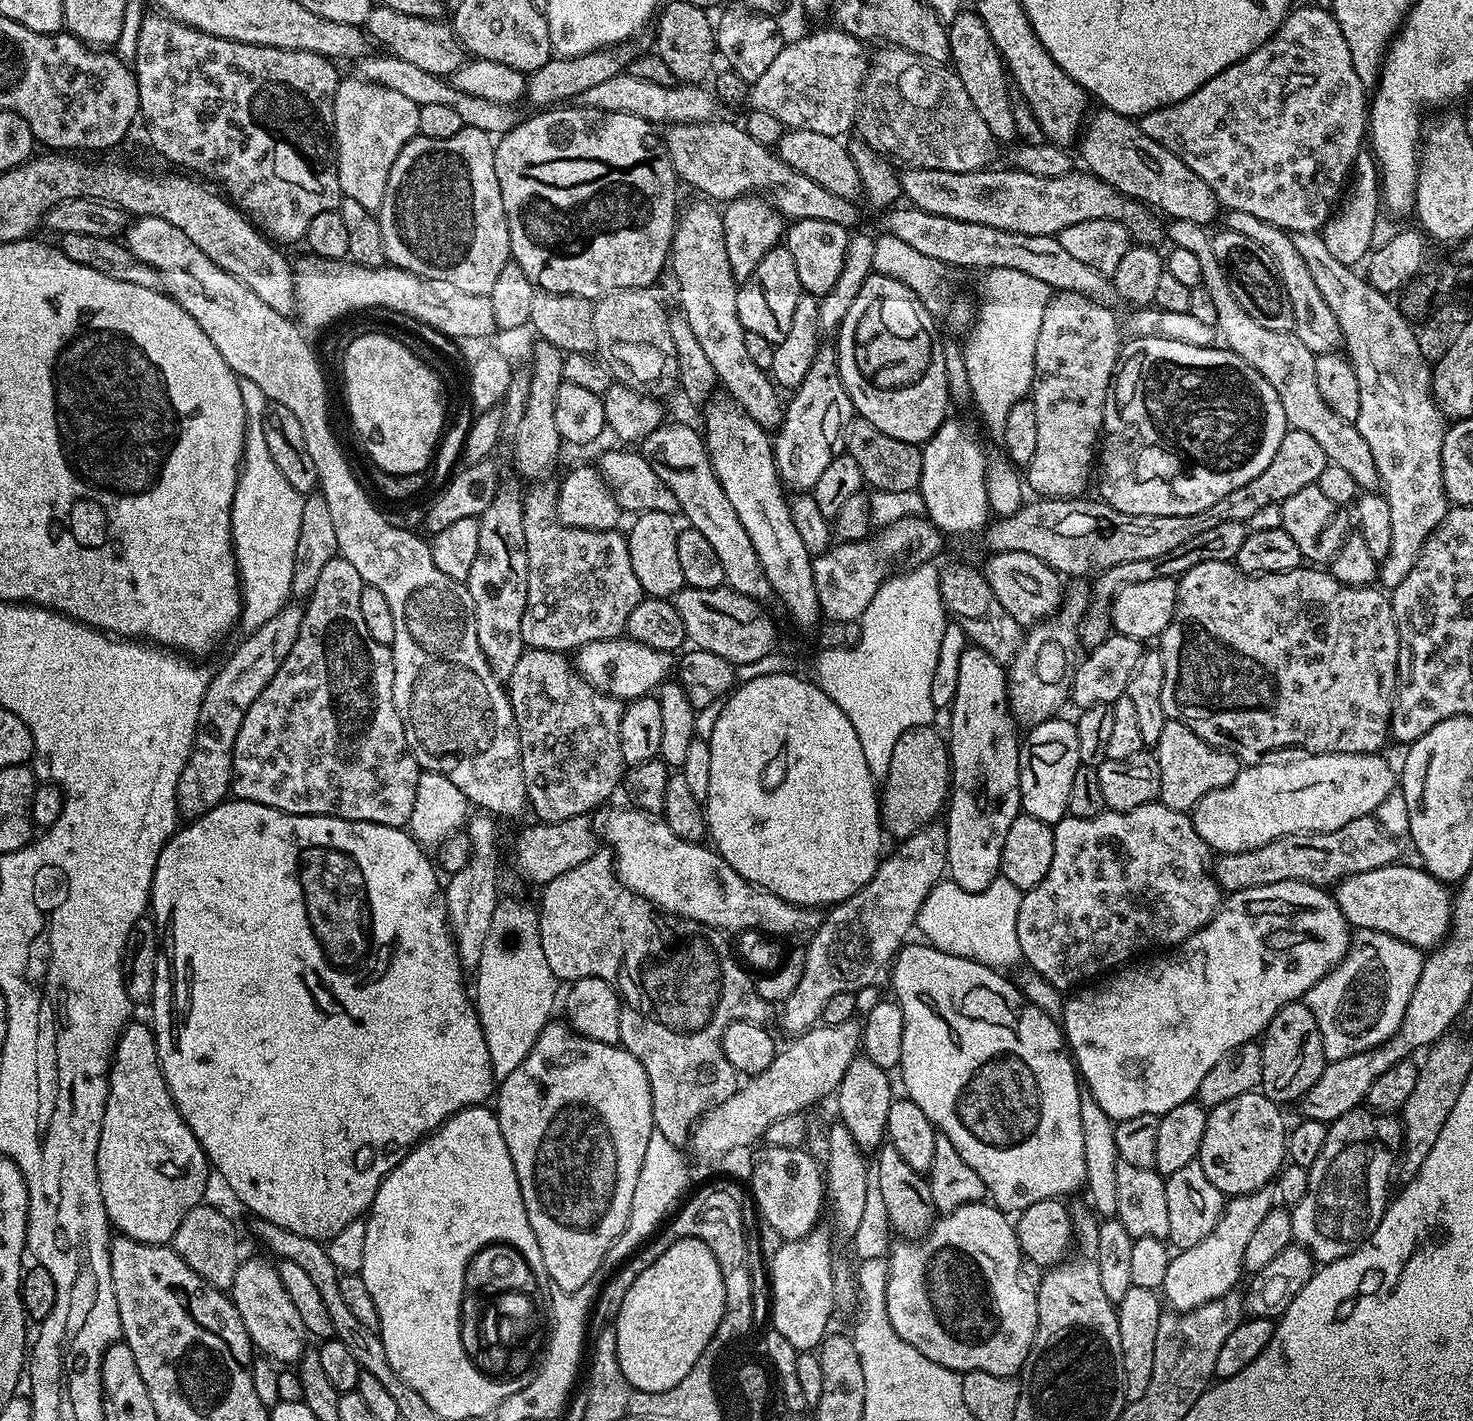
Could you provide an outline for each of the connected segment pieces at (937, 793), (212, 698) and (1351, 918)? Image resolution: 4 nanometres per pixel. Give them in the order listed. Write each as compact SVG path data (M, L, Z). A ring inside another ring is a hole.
M935 727L911 728L898 738L894 745L894 758L890 758L890 770L882 781L879 789L880 798L880 822L885 833L897 836L897 841L903 842L909 836L913 836L918 830L922 830L927 824L933 823L936 816L945 811L950 795L950 757L948 746L943 735L935 732Z
M295 603L285 604L270 622L262 622L262 626L251 629L232 657L211 675L200 707L196 741L178 780L176 806L181 817L198 818L214 806L223 804L229 795L234 738L238 738L238 730L242 730L242 718L246 718L246 710L254 706L254 698L270 686L270 678L278 674L278 666L286 662L286 654L290 654L298 638L304 608Z
M1389 866L1378 870L1362 870L1362 874L1348 876L1334 888L1334 899L1349 925L1359 926L1375 932L1390 932L1394 938L1406 940L1410 946L1421 950L1432 950L1447 935L1450 923L1450 888L1447 884L1425 873L1423 867L1400 868Z

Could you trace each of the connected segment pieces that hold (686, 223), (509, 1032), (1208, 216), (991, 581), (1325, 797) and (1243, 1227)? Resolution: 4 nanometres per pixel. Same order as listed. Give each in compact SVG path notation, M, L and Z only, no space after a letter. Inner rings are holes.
M696 198L688 209L679 213L676 221L676 233L672 235L672 251L670 253L670 272L676 279L676 288L680 291L679 311L683 312L686 322L690 322L690 330L698 337L702 351L706 353L706 359L710 366L714 366L714 374L717 381L725 388L727 395L739 404L744 412L748 413L758 426L765 430L779 429L784 421L785 405L780 404L781 393L774 383L771 375L765 369L754 366L746 351L744 341L745 330L738 318L738 298L736 289L738 281L732 277L730 270L730 258L726 258L726 234L724 233L724 217L721 209L713 201L707 198Z
M504 899L497 903L494 922L490 922L490 934L486 934L486 946L482 946L482 958L474 976L474 1003L482 1034L486 1036L486 1050L490 1050L492 1075L497 1081L505 1080L526 1062L534 1042L538 1042L538 1034L553 1019L552 1007L558 1004L558 981L550 966L546 966L546 954L542 954L540 918L533 905L531 908L516 900Z
M1103 106L1097 109L1087 117L1078 140L1083 167L1087 171L1108 183L1114 192L1139 200L1153 209L1161 208L1172 220L1208 226L1216 215L1221 215L1222 206L1217 202L1214 190L1210 190L1210 186L1206 186L1206 182L1202 182L1182 158L1170 154L1166 146L1158 146L1154 138L1146 138L1133 117Z
M997 552L987 557L989 560L982 564L982 571L990 590L994 590L994 598L1002 602L1002 606L1010 613L1010 618L1022 626L1039 624L1042 620L1047 620L1057 608L1060 607L1062 599L1062 577L1059 572L1055 572L1046 562L1034 558L1034 554L1022 554L1021 552Z
M1273 750L1263 757L1259 762L1252 762L1249 766L1241 767L1238 778L1234 778L1234 782L1230 782L1228 786L1222 786L1222 790L1210 790L1210 794L1206 794L1206 798L1202 798L1191 810L1192 825L1194 830L1198 830L1198 838L1202 838L1202 842L1208 844L1209 849L1213 853L1223 854L1225 852L1241 852L1242 850L1250 850L1251 848L1261 848L1266 842L1270 842L1274 838L1282 838L1290 834L1298 834L1299 832L1329 832L1330 830L1338 830L1342 826L1346 826L1346 822L1354 822L1354 818L1362 818L1363 816L1371 816L1376 811L1376 807L1382 803L1397 787L1398 776L1392 768L1383 760L1380 754L1342 754L1341 752L1306 752L1303 750Z
M1268 1190L1231 1197L1225 1203L1224 1212L1218 1218L1214 1230L1210 1230L1210 1234L1206 1234L1206 1238L1202 1238L1198 1246L1177 1251L1172 1256L1170 1266L1166 1266L1162 1296L1167 1307L1180 1314L1192 1312L1198 1306L1233 1291L1244 1272L1244 1255L1248 1241L1253 1236L1254 1229L1262 1223L1262 1218L1266 1218L1273 1207L1274 1196Z

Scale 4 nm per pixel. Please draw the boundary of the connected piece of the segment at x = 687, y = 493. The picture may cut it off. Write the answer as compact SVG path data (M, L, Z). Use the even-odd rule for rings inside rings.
M665 422L639 441L638 451L646 458L646 462L650 462L658 478L662 478L662 482L674 490L680 512L688 519L685 521L691 528L698 530L698 534L704 535L710 547L718 553L724 584L738 594L746 594L755 600L772 600L772 586L762 570L762 562L758 562L758 554L754 554L754 542L750 542L746 526L742 526L734 506L730 506L730 498L726 498L726 490L722 490L714 474L703 435L697 429L695 432L688 424Z

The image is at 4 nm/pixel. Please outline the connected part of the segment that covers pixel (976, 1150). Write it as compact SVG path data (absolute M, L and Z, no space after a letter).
M913 942L905 943L896 953L891 965L892 992L897 1004L902 1010L904 1025L902 1026L902 1058L898 1075L904 1079L907 1099L920 1107L922 1114L930 1118L937 1133L950 1142L954 1142L954 1150L962 1154L962 1158L982 1178L991 1203L995 1204L1005 1214L1018 1214L1026 1210L1026 1206L1034 1206L1034 1202L1054 1200L1067 1197L1067 1192L1076 1192L1085 1187L1086 1150L1082 1150L1082 1114L1080 1113L1081 1081L1078 1079L1078 1069L1070 1055L1070 1049L1065 1041L1061 1025L1053 1017L1046 1015L1038 1006L1034 1006L1020 993L1007 975L997 969L979 964L977 960L969 960L967 956L955 956L949 952L937 952L931 946L919 948Z

